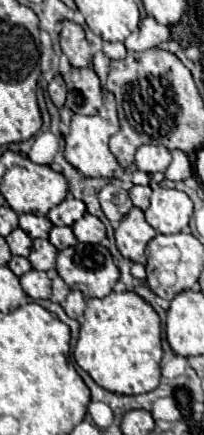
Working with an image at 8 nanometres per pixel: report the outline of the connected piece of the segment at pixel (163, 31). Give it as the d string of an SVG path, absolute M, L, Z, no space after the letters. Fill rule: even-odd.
M144 17L138 27L136 43L130 49L136 49L136 51L152 49L152 47L158 47L160 43L168 41L168 37L170 37L170 29L166 25L160 25L158 21L154 21L154 17Z

